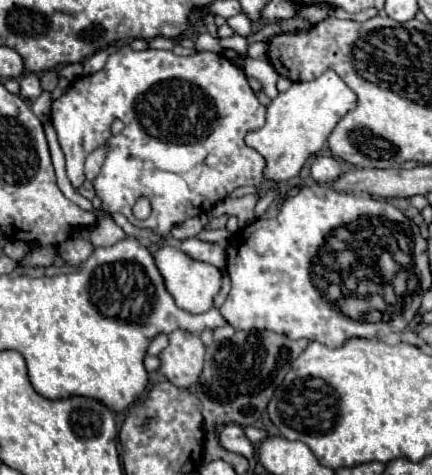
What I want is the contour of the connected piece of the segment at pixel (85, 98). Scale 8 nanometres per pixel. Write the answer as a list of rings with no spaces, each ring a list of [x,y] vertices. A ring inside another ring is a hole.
[[[124,44],[118,52],[110,54],[106,66],[92,74],[74,80],[66,92],[52,100],[50,118],[58,134],[60,148],[66,156],[66,174],[74,188],[84,182],[84,160],[100,144],[108,144],[110,152],[104,160],[102,172],[92,180],[96,196],[102,200],[106,212],[124,214],[134,226],[152,230],[158,236],[168,236],[170,228],[182,224],[198,212],[210,212],[212,206],[226,198],[238,186],[260,186],[264,160],[256,150],[244,144],[248,130],[264,126],[266,108],[258,102],[248,86],[242,68],[234,66],[228,58],[216,52],[196,52],[192,56],[176,56],[170,50],[132,50]],[[120,118],[126,128],[122,134],[112,136],[110,124]],[[146,196],[152,204],[152,214],[146,222],[132,216],[132,206],[138,198]]]

